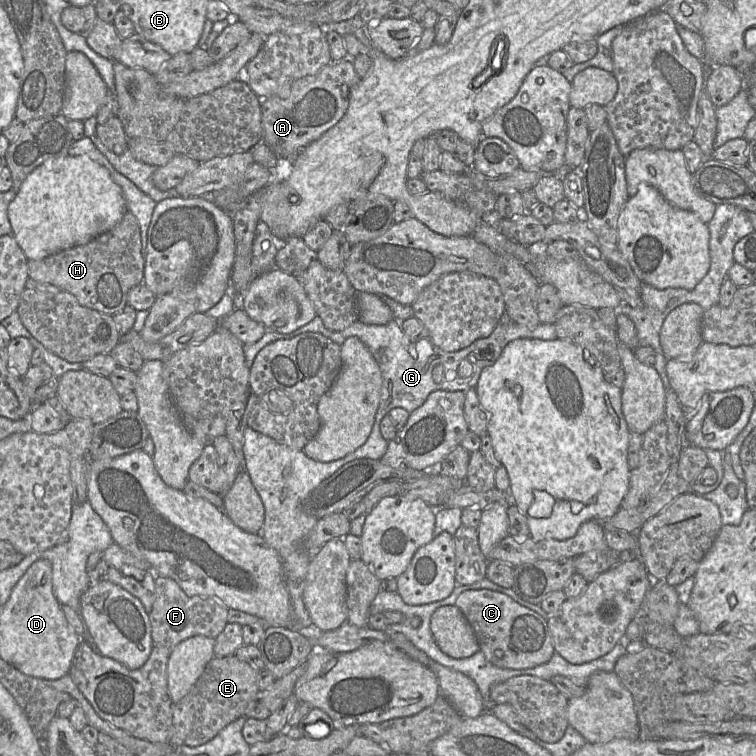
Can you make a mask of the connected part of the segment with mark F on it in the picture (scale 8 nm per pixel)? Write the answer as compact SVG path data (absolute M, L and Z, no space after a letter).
M156 576L155 601L148 615L153 644L171 651L180 642L193 636L215 639L227 624L227 613L228 608L219 601L201 596L188 596L173 579Z

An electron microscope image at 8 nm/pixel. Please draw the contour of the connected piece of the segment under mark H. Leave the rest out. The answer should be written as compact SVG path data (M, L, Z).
M127 210L119 224L87 244L59 251L42 260L29 260L28 275L35 281L71 293L81 306L115 315L127 305L131 288L143 283L144 264L140 226Z

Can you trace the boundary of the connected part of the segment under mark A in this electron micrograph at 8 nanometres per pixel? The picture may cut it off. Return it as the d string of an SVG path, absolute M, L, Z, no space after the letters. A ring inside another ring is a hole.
M332 61L318 73L296 80L287 98L262 98L260 108L263 142L278 158L295 159L302 149L321 137L344 116L349 106L351 90L360 80L354 62Z

